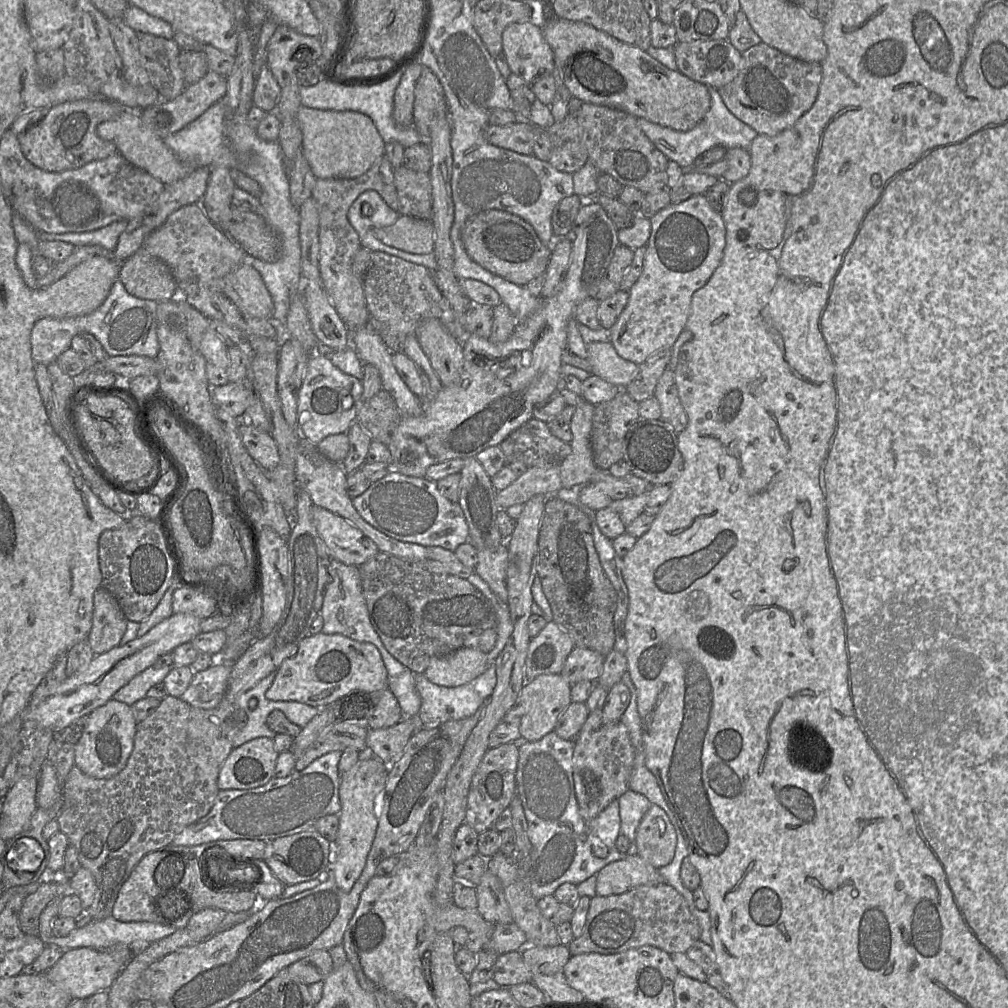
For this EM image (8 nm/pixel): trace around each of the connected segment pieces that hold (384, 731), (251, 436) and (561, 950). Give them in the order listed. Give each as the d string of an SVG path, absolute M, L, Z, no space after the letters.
M403 717L397 724L380 729L369 729L366 746L386 765L393 764L402 755L408 740L415 732L413 720Z
M240 423L242 442L249 455L266 472L279 464L277 444L268 432L261 431L249 423Z
M567 945L526 946L521 952L525 964L532 973L532 983L546 995L547 1000L571 1003L585 998L566 980L564 967L572 956Z

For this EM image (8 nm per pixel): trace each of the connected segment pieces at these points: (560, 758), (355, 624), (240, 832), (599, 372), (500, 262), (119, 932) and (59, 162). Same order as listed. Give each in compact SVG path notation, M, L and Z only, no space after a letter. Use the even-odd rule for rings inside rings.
M554 730L538 741L519 743L516 793L524 808L528 837L532 844L530 870L524 877L524 882L537 901L553 895L564 883L577 886L597 875L606 865L629 856L616 847L621 828L618 800L612 801L591 821L586 821L579 812L572 768L574 743L574 740L560 738ZM598 844L608 847L607 857L594 855L594 847Z
M330 560L327 568L329 582L325 587L320 615L323 618L322 633L341 634L358 642L368 642L377 647L389 677L400 675L406 667L396 660L384 647L370 622L366 601L362 591L359 568L337 560Z
M332 751L314 760L302 771L293 771L284 778L272 778L265 785L252 789L219 790L215 803L209 813L185 827L174 837L171 844L175 846L196 846L218 840L250 839L271 841L307 830L315 830L319 818L329 814L339 814L340 773L338 763L341 751Z
M610 341L591 342L586 345L587 360L590 362L591 374L625 390L637 375L638 365L618 355Z
M487 210L465 222L461 239L468 256L486 270L520 286L547 269L552 247L544 244L525 220L502 210Z
M109 916L102 920L92 920L82 928L76 927L64 937L52 935L46 944L56 944L63 950L81 947L105 950L116 944L130 945L136 940L151 943L171 935L175 931L176 928L160 923L121 922Z
M88 98L55 105L18 136L21 151L32 165L48 172L77 169L91 161L105 159L116 153L117 147L97 135L97 126L116 118L125 110L119 102L106 98Z

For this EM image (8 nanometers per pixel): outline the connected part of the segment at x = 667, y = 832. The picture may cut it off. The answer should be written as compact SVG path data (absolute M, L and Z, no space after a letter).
M652 804L636 832L637 855L659 869L669 864L677 845L676 832L667 814Z

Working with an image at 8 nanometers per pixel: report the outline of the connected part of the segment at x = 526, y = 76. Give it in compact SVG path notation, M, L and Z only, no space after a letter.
M532 20L508 25L502 34L502 55L512 73L529 84L537 78L551 75L555 69L554 53L545 40L541 28Z

